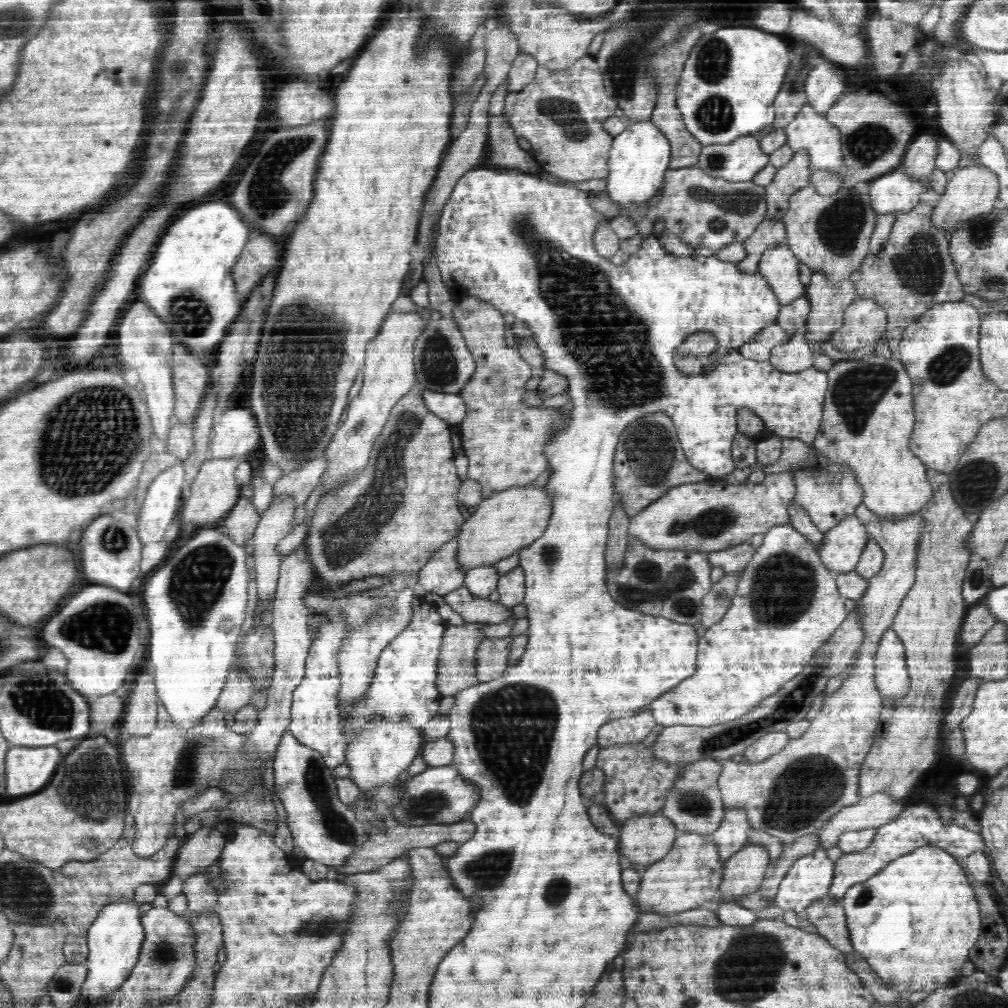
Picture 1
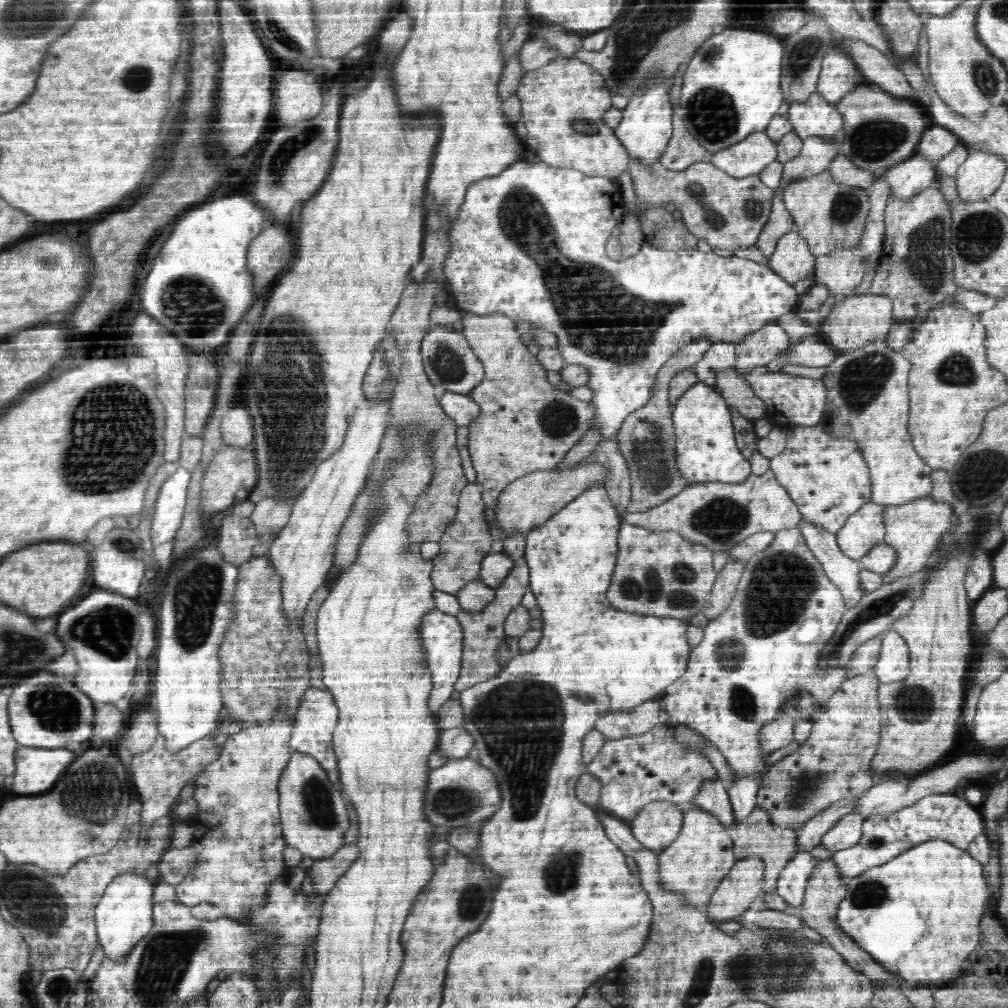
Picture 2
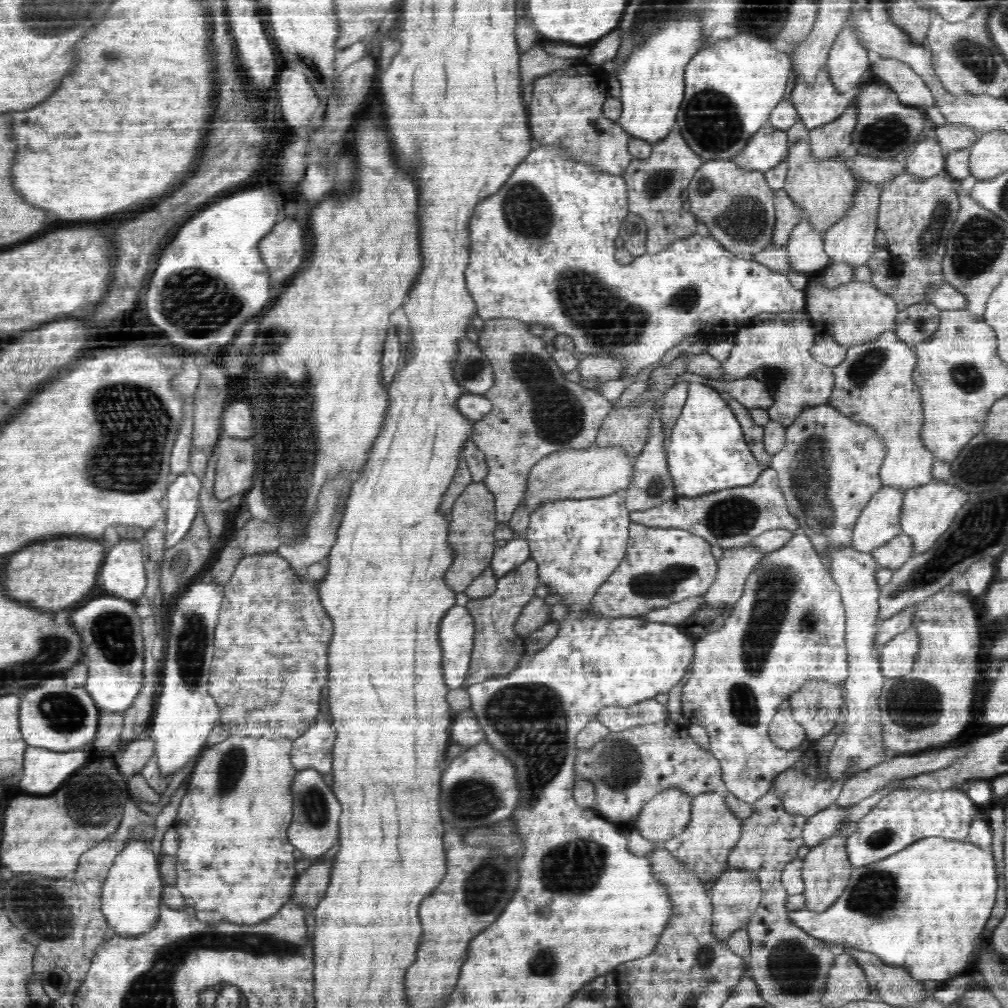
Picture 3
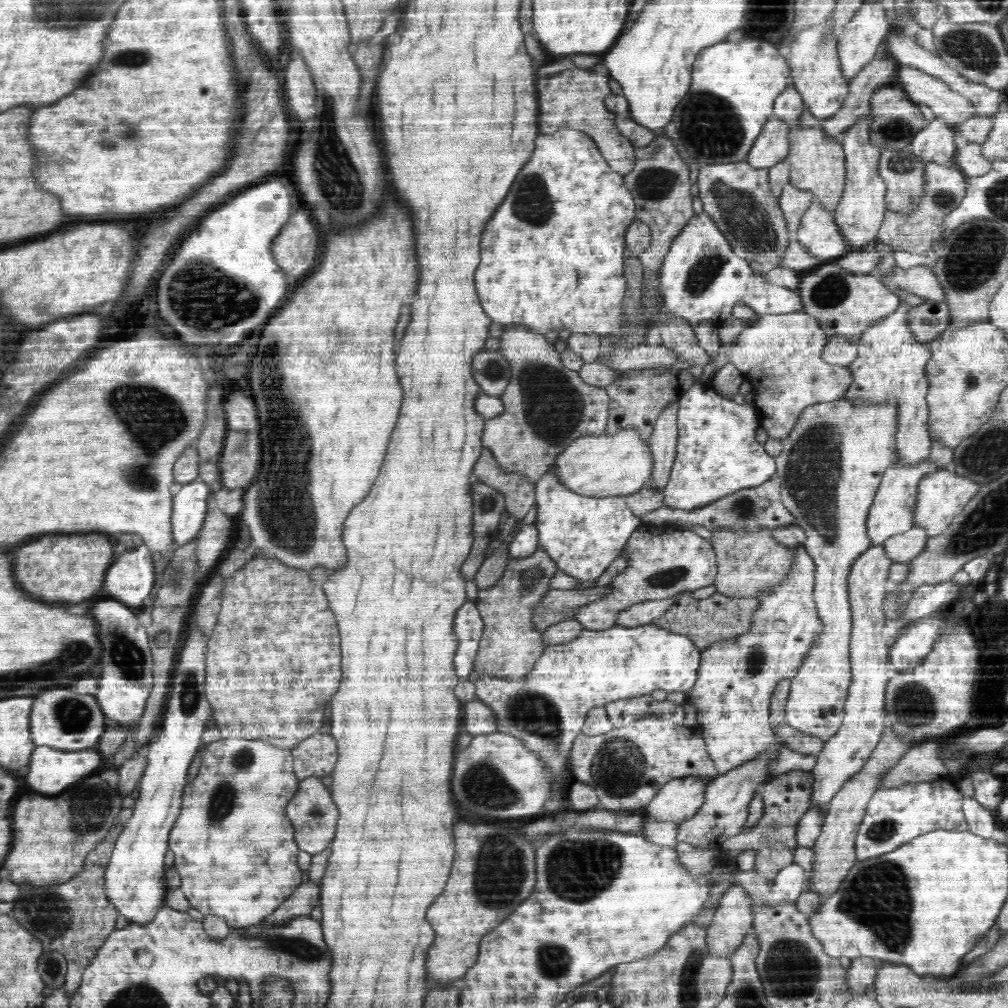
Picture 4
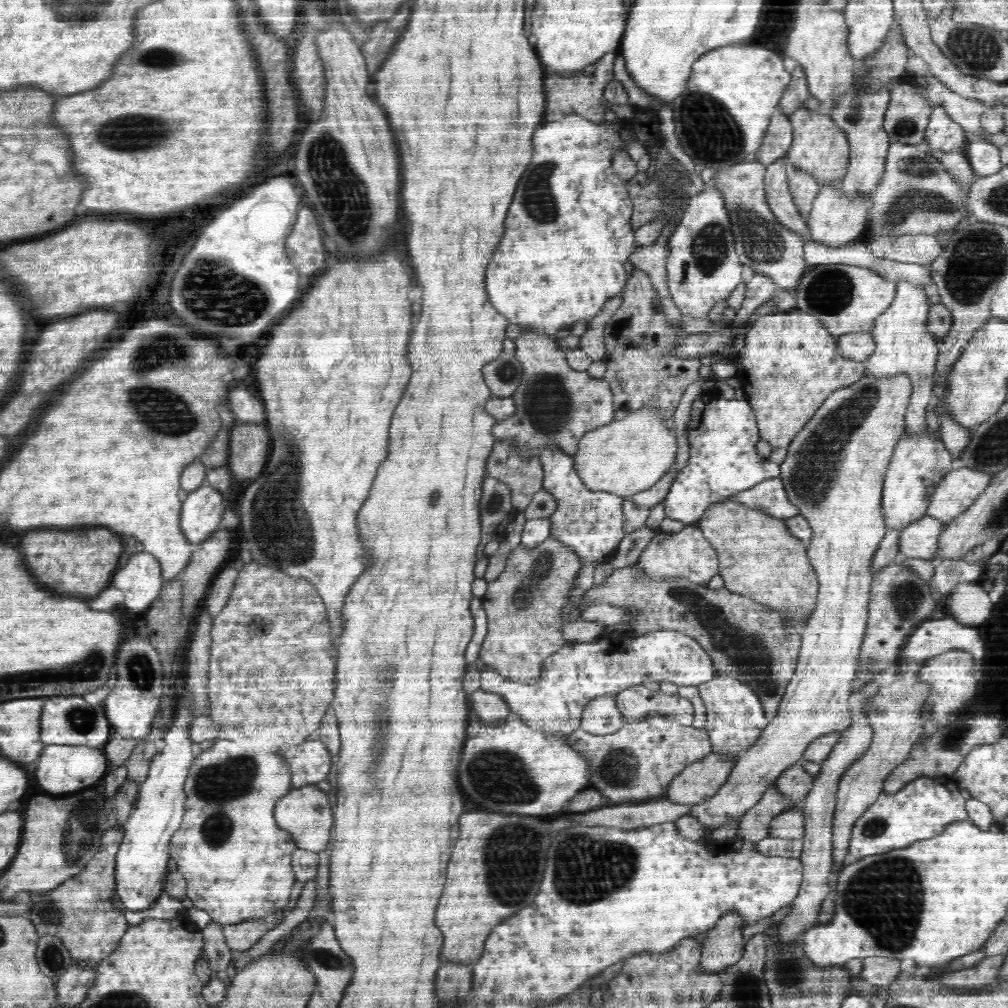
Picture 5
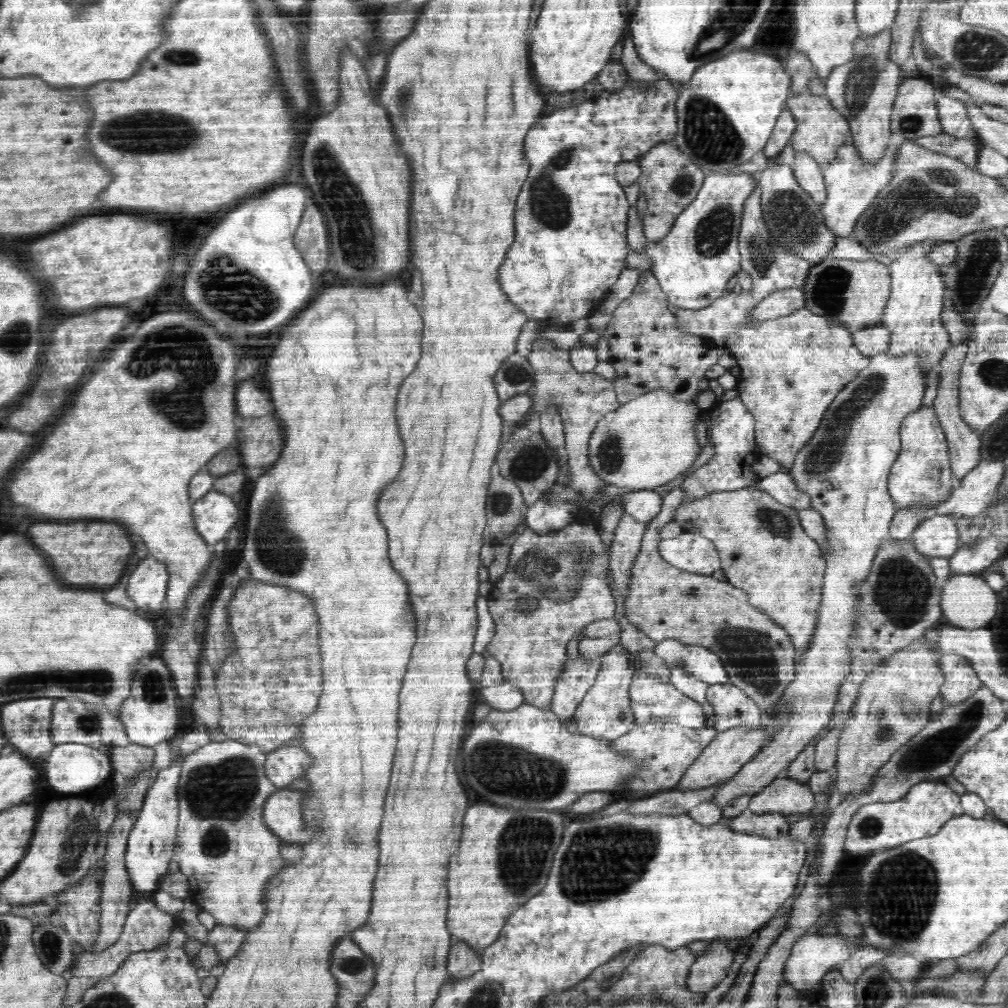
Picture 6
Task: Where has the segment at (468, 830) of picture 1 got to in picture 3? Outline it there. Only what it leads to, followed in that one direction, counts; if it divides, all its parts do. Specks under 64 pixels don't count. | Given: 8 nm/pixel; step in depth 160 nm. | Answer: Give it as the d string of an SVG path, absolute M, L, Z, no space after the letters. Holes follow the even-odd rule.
M316 860L308 870L298 875L291 899L306 912L314 912L317 904L324 899L332 873L332 860Z

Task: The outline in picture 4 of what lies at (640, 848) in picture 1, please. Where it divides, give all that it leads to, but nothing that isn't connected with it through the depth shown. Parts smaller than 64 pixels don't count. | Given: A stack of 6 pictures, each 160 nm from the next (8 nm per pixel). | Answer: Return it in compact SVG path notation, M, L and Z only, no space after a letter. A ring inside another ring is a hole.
M684 776L664 784L645 806L646 820L672 821L676 824L694 816L704 802L707 784L712 778Z

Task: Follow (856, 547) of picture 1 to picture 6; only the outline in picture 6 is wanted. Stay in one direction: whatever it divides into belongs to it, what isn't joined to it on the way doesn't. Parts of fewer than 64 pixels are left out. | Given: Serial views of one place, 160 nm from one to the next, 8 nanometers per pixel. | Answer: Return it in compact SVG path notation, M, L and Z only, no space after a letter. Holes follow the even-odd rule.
M934 406L917 409L909 413L900 429L902 450L898 459L891 466L888 477L888 492L895 507L928 508L945 498L952 488L952 472L949 460L947 437L938 419Z

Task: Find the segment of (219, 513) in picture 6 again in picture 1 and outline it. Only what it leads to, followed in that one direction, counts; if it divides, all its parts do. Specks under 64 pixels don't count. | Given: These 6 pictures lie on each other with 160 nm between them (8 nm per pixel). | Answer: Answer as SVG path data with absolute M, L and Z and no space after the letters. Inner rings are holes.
M176 462L175 465L170 466L154 478L154 482L150 484L150 488L146 490L146 498L144 498L141 509L135 510L138 517L135 529L140 542L146 544L162 540L162 537L166 534L166 530L168 530L168 526L172 524L181 508L181 500L184 496L184 481L185 470L183 469L182 462Z

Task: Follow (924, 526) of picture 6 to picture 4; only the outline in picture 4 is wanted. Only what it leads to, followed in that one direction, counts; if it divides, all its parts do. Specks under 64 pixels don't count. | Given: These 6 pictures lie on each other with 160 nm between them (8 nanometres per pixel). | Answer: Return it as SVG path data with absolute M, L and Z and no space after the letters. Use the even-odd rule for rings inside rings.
M915 525L906 532L896 534L883 542L883 549L894 563L909 562L927 546L927 531Z

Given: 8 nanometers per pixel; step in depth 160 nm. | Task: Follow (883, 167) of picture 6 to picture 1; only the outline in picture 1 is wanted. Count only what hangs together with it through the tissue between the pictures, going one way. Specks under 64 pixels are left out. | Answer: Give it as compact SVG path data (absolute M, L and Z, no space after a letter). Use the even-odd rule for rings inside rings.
M787 243L773 245L761 256L757 272L771 285L782 305L805 294L805 284L800 280L799 257L791 251Z

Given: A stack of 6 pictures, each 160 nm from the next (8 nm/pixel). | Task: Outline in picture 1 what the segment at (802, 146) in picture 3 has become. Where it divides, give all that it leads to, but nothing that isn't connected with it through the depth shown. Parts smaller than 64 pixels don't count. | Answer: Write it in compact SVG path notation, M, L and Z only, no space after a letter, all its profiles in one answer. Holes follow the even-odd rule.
M808 184L805 188L792 193L789 198L789 206L783 223L787 228L785 242L792 252L799 257L802 264L808 265L813 272L822 269L826 272L827 280L832 284L840 284L845 277L850 277L852 272L861 267L863 260L870 256L870 236L876 228L876 213L871 206L869 194L858 194L853 188L839 189L830 196L820 196L816 193L816 186Z

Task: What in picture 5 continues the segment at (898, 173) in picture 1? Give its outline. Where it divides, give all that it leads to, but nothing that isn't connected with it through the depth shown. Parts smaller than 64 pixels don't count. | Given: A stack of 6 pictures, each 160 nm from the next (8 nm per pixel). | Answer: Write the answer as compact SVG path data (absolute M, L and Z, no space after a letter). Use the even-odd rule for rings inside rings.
M932 105L932 109L925 130L926 140L921 144L924 150L930 153L932 150L952 152L969 142L964 135L965 130L943 111L941 105Z

